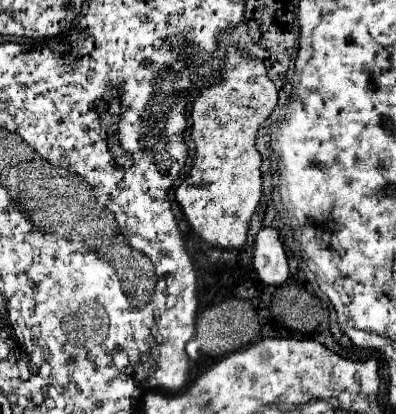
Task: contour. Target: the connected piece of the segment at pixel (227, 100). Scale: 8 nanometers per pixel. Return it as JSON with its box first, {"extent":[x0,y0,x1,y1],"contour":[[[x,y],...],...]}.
{"extent":[175,46,277,248],"contour":[[[227,46],[225,50],[225,70],[219,78],[219,82],[203,88],[199,96],[193,102],[191,108],[191,140],[195,144],[195,158],[193,168],[185,176],[185,180],[175,190],[175,200],[181,206],[181,212],[193,232],[215,248],[243,248],[247,240],[249,220],[259,204],[261,198],[261,156],[255,148],[255,134],[259,126],[265,122],[265,118],[273,112],[277,106],[277,88],[269,80],[267,70],[261,60],[247,56],[245,52],[239,52],[235,46]]]}

